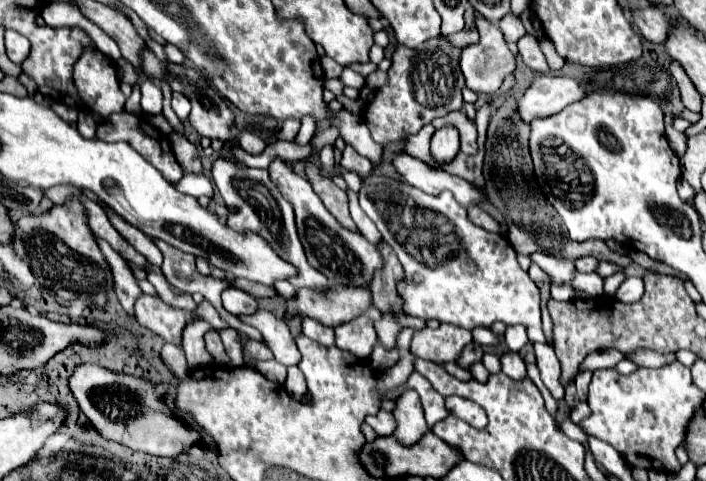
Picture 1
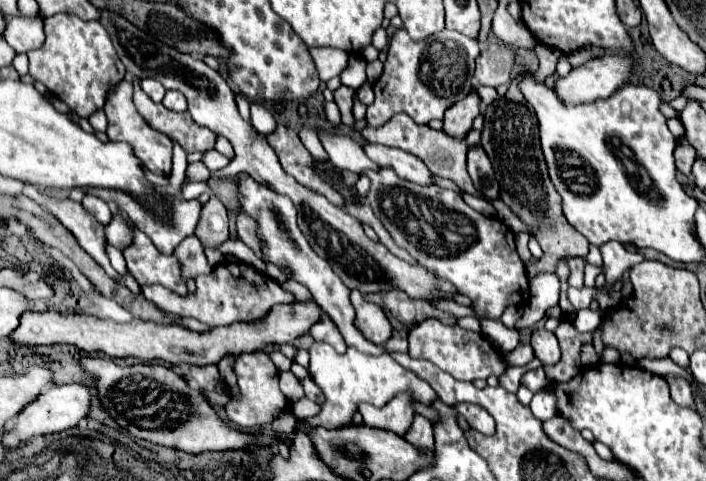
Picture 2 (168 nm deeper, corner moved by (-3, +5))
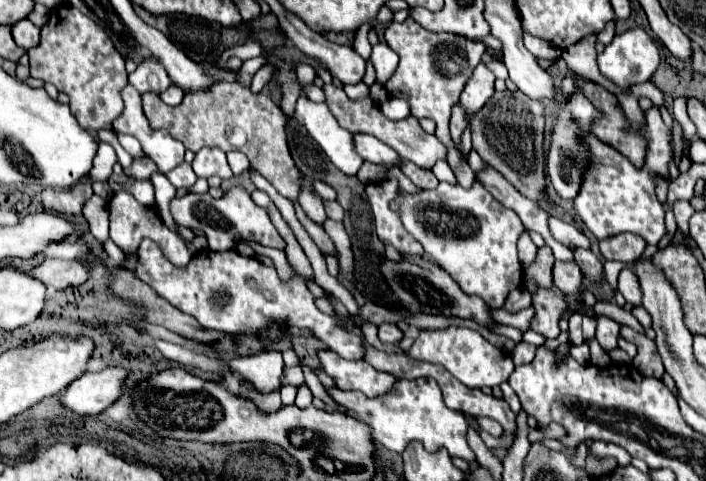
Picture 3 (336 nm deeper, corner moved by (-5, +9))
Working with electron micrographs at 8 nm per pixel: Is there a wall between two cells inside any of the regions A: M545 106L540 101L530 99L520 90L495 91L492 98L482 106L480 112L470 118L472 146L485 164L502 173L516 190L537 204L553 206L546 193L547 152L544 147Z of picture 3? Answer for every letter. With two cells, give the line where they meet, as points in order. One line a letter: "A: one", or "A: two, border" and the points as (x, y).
A: one

